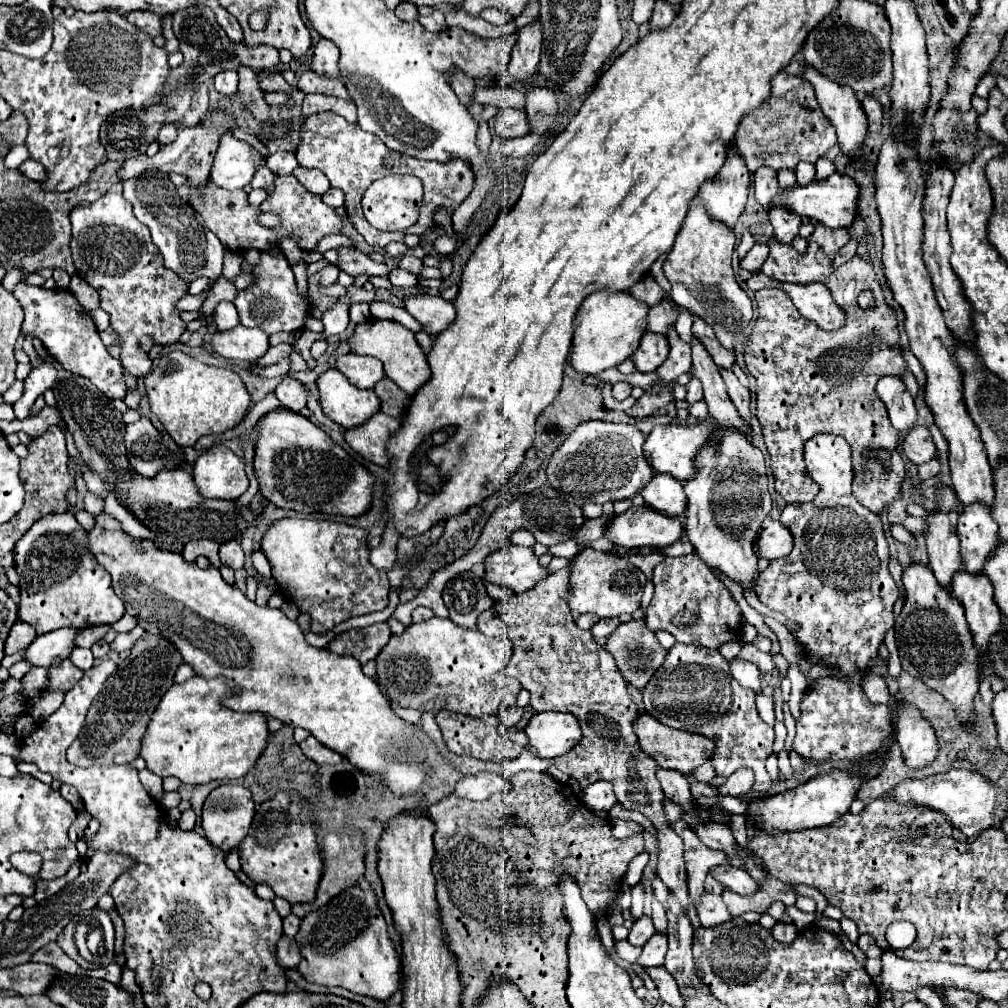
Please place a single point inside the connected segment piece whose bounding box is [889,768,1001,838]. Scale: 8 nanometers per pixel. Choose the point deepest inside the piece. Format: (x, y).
(970, 800)

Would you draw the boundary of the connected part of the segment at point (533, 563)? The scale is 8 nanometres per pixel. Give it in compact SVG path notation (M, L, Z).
M509 546L499 552L491 552L485 558L487 580L511 588L521 594L533 588L537 582L547 578L547 568L543 568L531 548Z

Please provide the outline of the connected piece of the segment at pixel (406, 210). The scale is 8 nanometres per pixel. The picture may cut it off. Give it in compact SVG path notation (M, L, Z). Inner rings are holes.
M389 174L375 180L363 196L363 212L371 226L379 230L405 230L417 220L423 198L423 184L411 174Z

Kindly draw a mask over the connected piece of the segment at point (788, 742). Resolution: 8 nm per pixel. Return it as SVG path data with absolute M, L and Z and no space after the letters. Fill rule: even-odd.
M784 703L783 705L783 714L784 714L784 723L787 729L787 737L785 740L784 749L787 750L787 752L789 753L792 751L792 744L796 735L796 723L790 712L789 705L787 703Z

